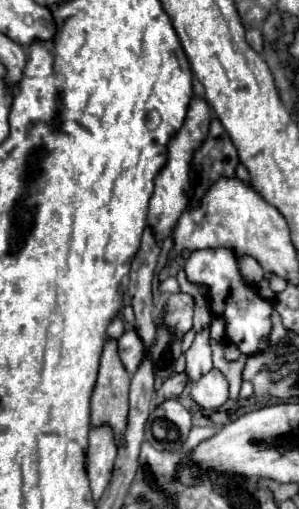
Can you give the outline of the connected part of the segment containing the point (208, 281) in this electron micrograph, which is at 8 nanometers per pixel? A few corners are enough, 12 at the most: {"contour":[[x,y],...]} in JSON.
{"contour":[[232,249],[192,251],[188,281],[244,355],[264,349],[272,301],[250,287]]}

